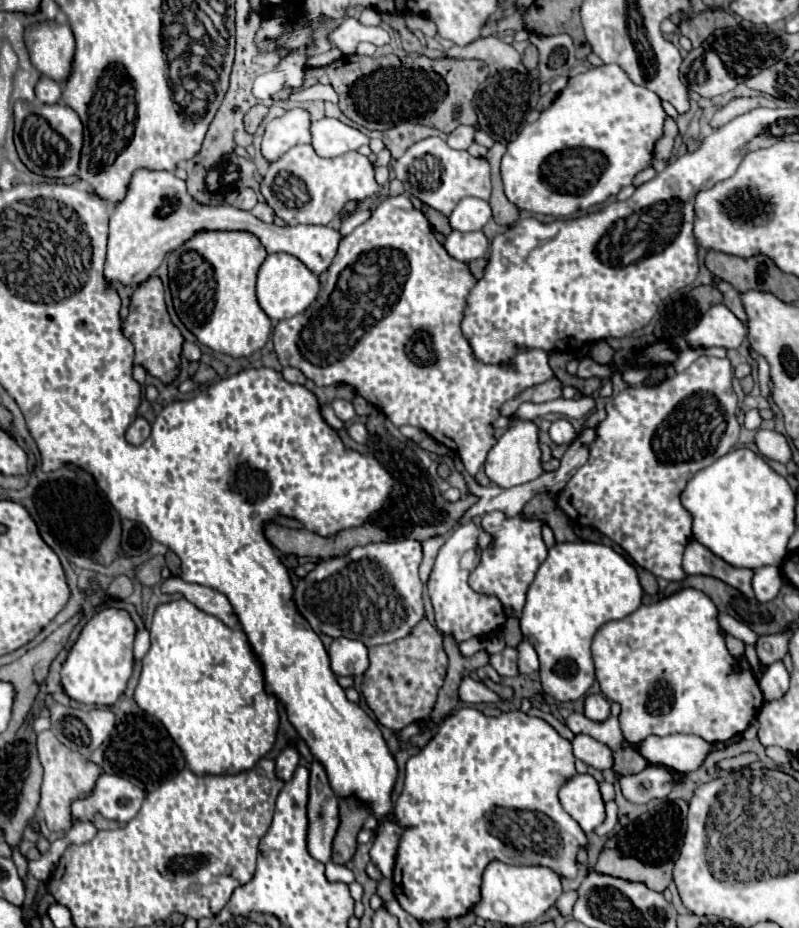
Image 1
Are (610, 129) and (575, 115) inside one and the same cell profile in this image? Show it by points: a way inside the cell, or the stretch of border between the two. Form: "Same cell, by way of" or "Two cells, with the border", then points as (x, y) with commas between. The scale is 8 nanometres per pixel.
Same cell, by way of (593, 117)

